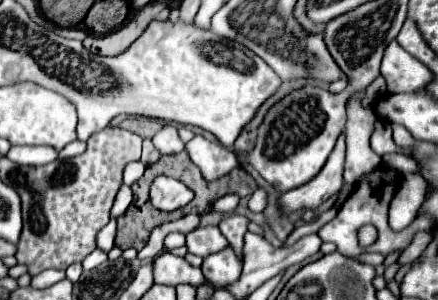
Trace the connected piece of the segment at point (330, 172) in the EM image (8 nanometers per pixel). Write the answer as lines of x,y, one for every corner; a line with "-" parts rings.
344,133
338,137
330,159
324,169
310,181
310,185
302,185
298,189
286,191
278,199
280,215
292,215
294,211
312,209
316,211
324,201
334,197
342,187
342,169
344,169

